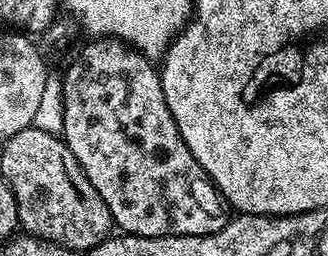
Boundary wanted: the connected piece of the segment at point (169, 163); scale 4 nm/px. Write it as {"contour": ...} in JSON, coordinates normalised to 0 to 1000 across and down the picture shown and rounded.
{"contour":[[[293,145],[268,164],[280,168],[262,172],[235,207],[232,234],[207,262],[207,281],[189,293],[189,336],[195,344],[195,504],[189,539],[195,563],[213,582],[213,598],[226,598],[238,645],[250,645],[274,723],[287,723],[287,738],[299,738],[299,770],[323,801],[323,816],[335,816],[345,875],[369,906],[393,918],[430,918],[433,926],[637,918],[640,910],[674,902],[701,852],[698,828],[683,828],[683,809],[689,813],[686,781],[671,750],[662,746],[659,719],[637,699],[634,680],[616,660],[616,645],[604,645],[591,598],[579,598],[567,551],[555,551],[555,535],[543,520],[543,488],[530,488],[518,410],[506,410],[506,379],[494,363],[488,281],[470,258],[466,234],[445,227],[439,203],[418,199],[412,184],[402,184],[393,168],[375,168],[366,152]]]}

